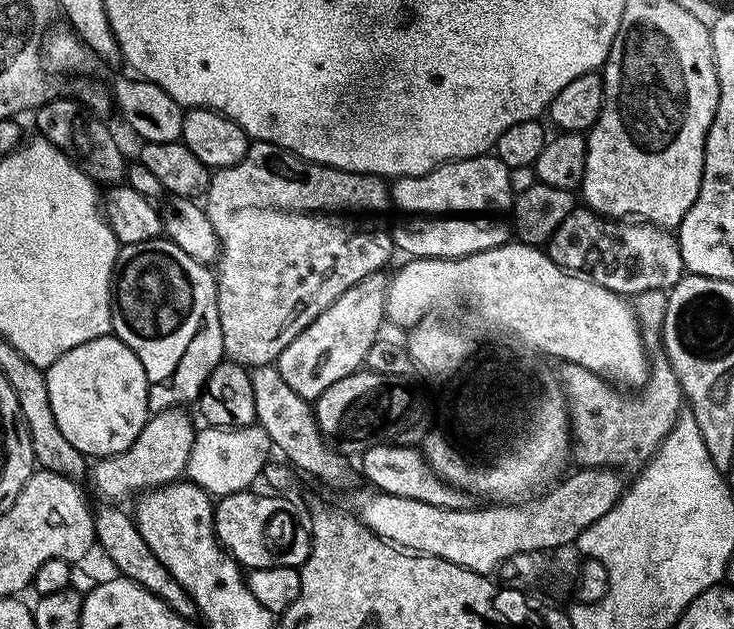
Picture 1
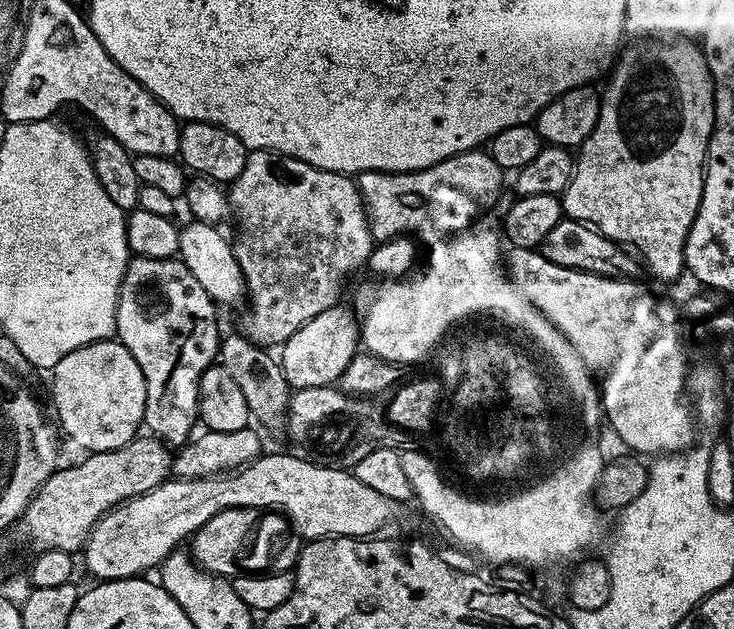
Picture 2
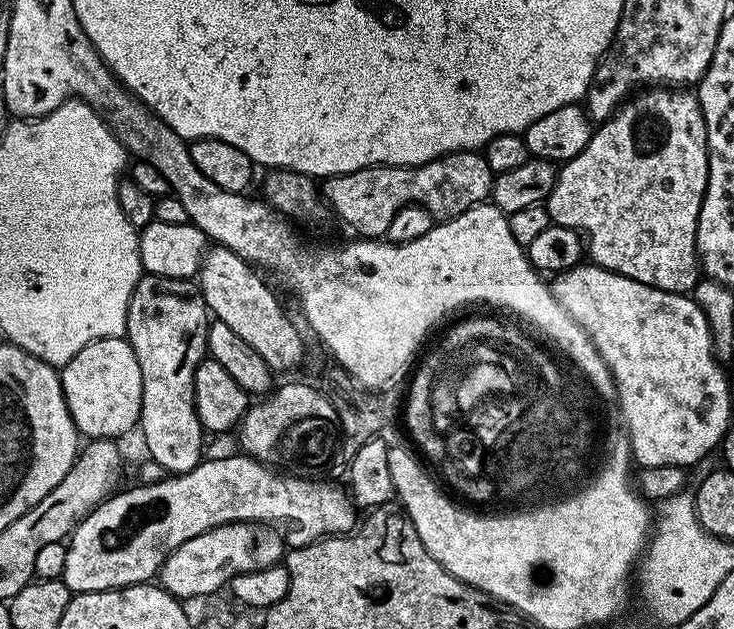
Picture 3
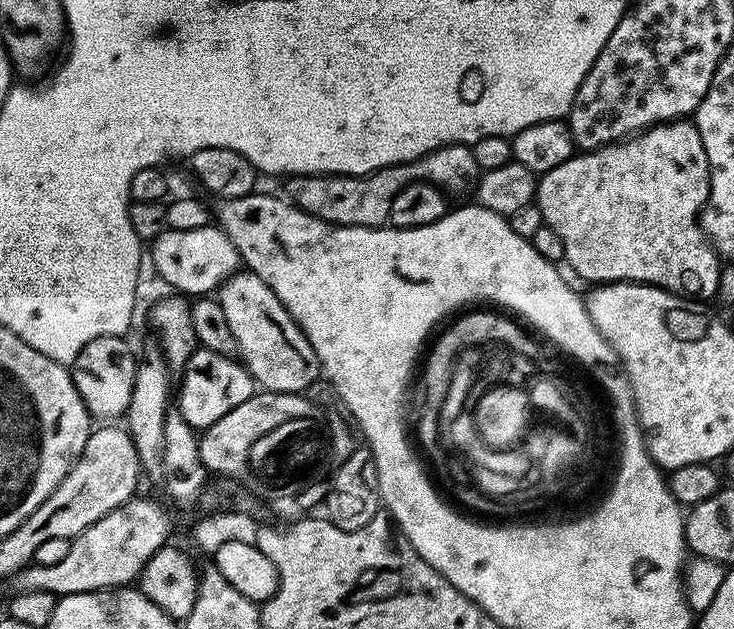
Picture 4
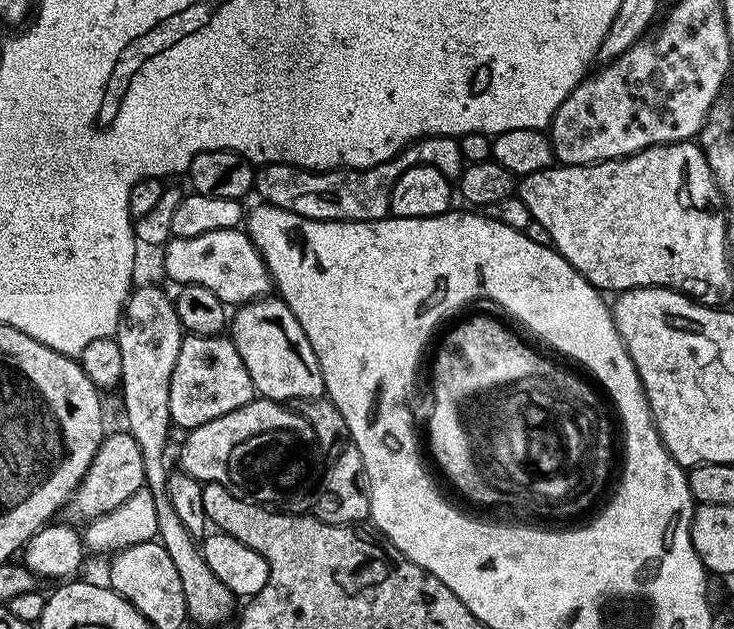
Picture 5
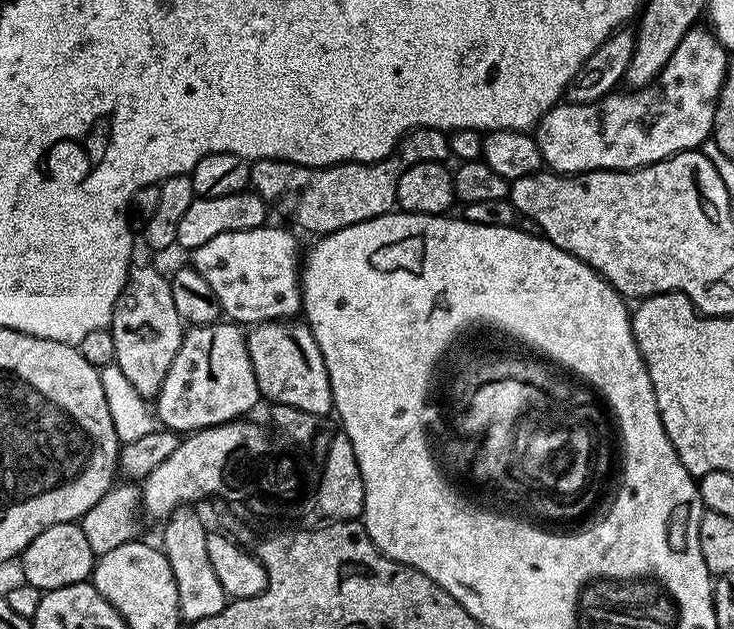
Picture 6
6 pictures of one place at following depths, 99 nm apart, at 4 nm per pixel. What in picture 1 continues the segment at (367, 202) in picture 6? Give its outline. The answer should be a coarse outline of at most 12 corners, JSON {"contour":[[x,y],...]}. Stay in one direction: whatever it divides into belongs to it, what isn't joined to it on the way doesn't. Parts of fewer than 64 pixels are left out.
{"contour":[[495,154],[401,176],[394,244],[457,260],[509,243]]}

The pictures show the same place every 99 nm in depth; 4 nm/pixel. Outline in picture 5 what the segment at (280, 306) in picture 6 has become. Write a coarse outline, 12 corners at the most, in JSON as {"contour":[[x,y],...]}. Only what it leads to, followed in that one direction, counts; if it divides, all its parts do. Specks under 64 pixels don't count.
{"contour":[[247,231],[173,236],[164,272],[226,306],[273,287]]}

